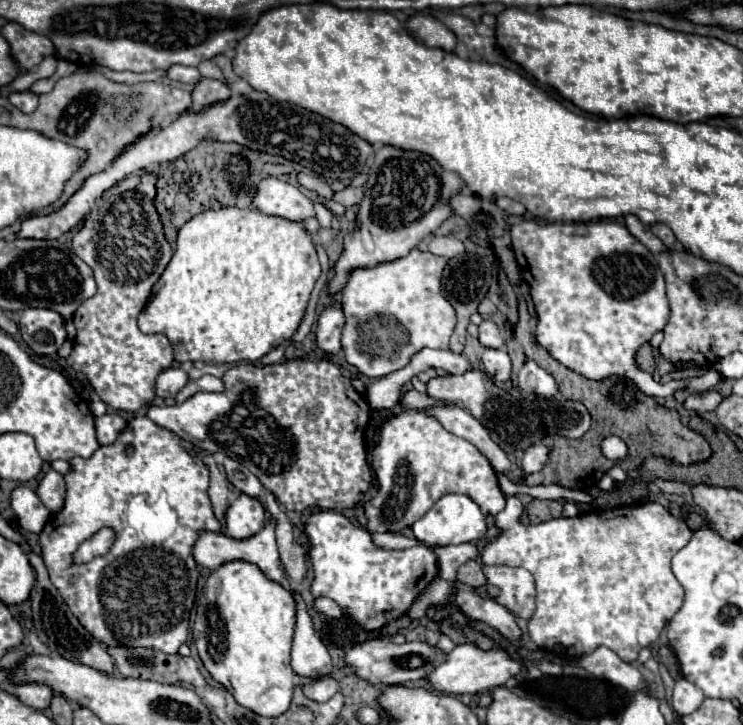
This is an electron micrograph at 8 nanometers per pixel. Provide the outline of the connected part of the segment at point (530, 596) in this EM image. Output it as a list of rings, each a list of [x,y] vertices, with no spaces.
[[[484,565],[484,575],[488,583],[500,587],[500,595],[496,597],[500,605],[508,607],[522,619],[530,619],[534,613],[534,577],[530,571],[506,565]]]

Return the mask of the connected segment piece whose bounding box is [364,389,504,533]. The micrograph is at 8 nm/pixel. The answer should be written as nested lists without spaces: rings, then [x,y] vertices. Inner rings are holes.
[[[414,389],[406,391],[402,403],[408,407],[408,411],[402,415],[394,415],[392,419],[388,419],[384,423],[380,443],[372,451],[374,473],[378,479],[378,495],[372,501],[364,503],[364,515],[368,519],[366,531],[396,533],[396,531],[402,531],[404,527],[412,527],[414,521],[418,521],[442,495],[448,495],[448,493],[460,493],[460,495],[470,497],[484,515],[500,513],[504,509],[504,501],[502,501],[502,491],[498,487],[496,471],[492,469],[490,461],[470,441],[454,437],[452,433],[442,429],[442,425],[438,425],[438,421],[434,421],[434,417],[426,417],[424,413],[420,413],[420,409],[426,405],[434,405],[434,403],[442,405],[442,403],[430,399],[428,395],[418,393]]]

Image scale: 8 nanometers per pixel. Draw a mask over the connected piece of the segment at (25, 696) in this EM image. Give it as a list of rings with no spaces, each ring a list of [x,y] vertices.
[[[4,683],[2,689],[16,699],[20,699],[24,705],[34,707],[34,709],[46,709],[50,707],[50,701],[54,697],[52,689],[46,685],[14,685],[14,683]]]

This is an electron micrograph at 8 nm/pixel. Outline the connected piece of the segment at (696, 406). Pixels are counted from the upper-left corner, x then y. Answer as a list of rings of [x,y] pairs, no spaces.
[[[704,391],[704,393],[692,393],[684,401],[684,409],[688,411],[714,411],[722,401],[722,395],[716,391]]]

